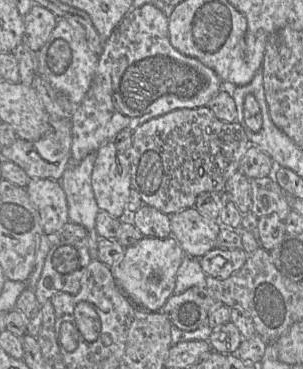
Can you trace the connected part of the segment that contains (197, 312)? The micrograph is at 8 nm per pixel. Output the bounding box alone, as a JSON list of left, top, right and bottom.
[162,286,218,331]

